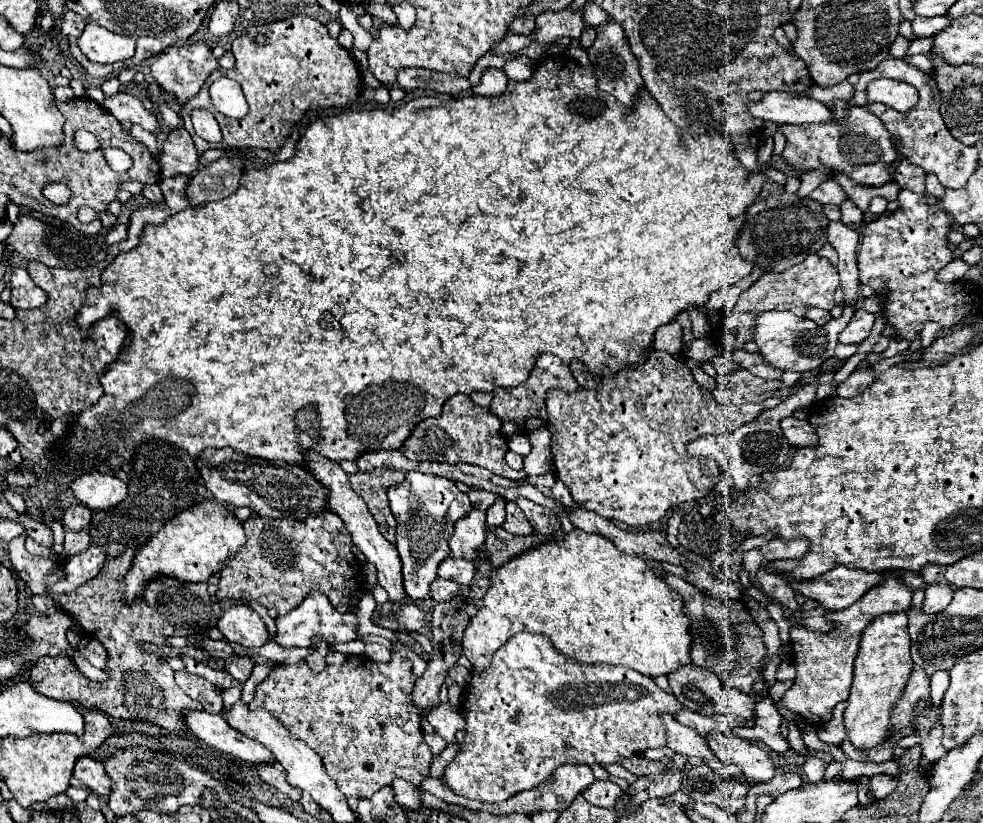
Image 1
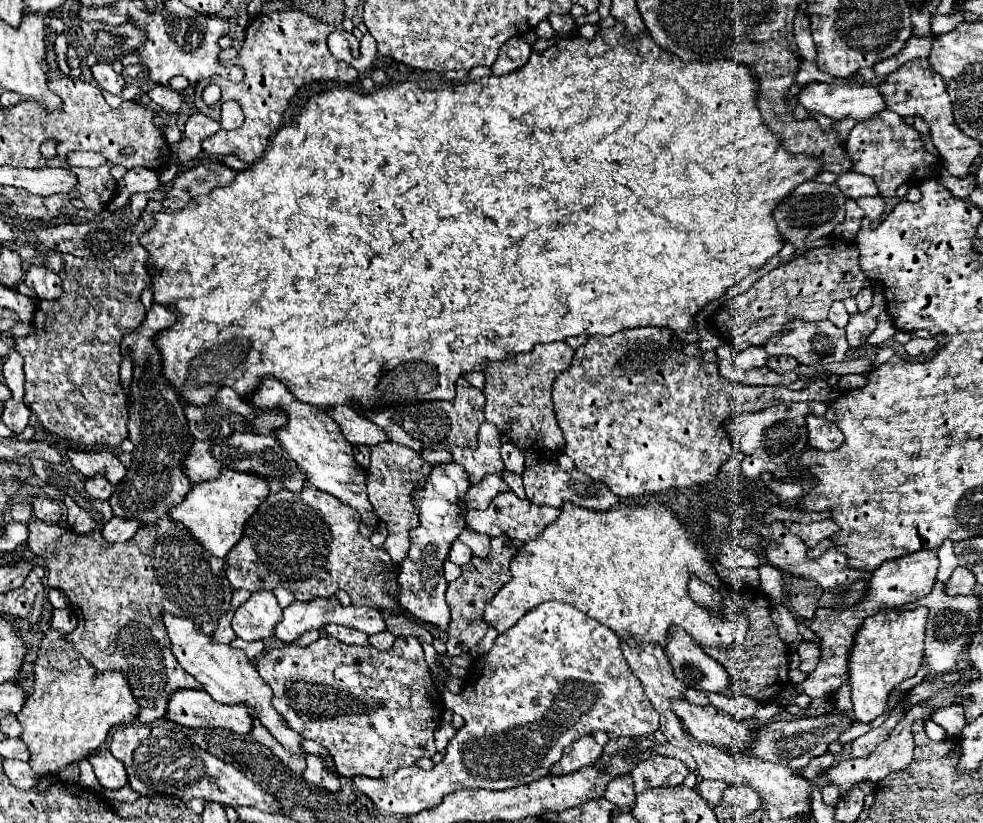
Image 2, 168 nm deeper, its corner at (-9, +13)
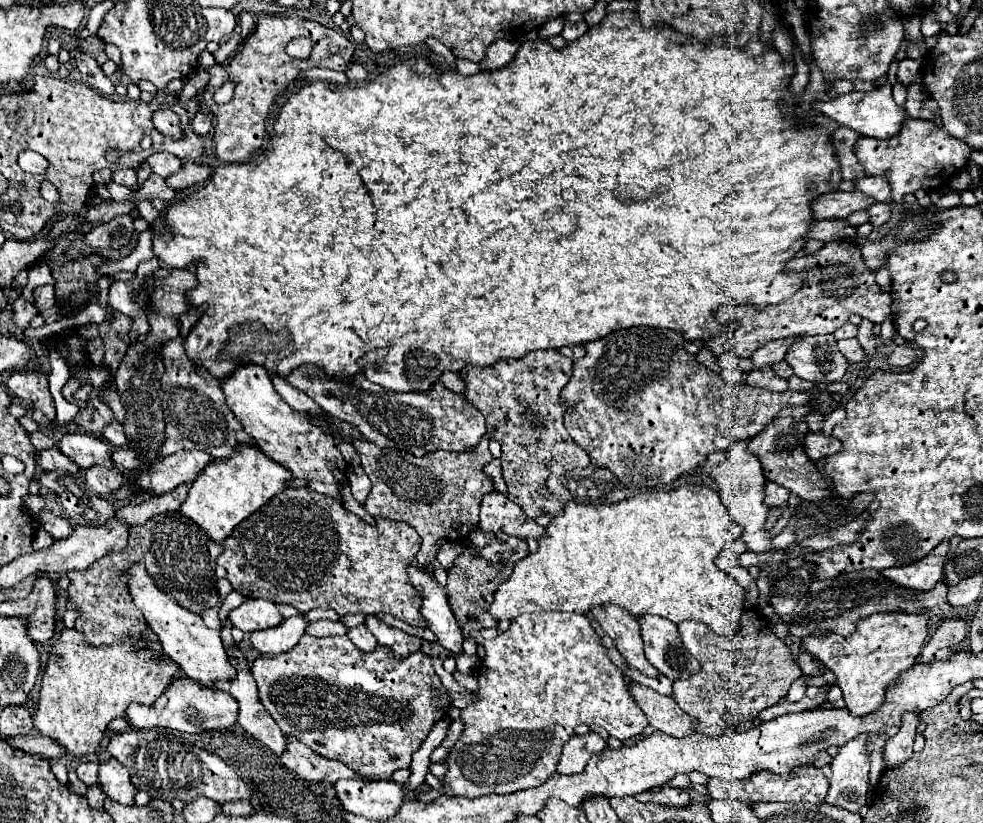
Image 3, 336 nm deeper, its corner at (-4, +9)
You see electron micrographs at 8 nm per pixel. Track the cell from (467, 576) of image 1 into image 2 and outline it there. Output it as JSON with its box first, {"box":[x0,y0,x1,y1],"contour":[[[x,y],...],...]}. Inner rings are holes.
{"box":[459,529,491,557],"contour":[[[465,529],[465,531],[459,535],[459,539],[461,539],[463,543],[467,543],[467,545],[471,547],[471,551],[473,551],[475,555],[479,555],[479,557],[483,557],[483,555],[487,555],[487,551],[491,551],[491,543],[489,543],[491,537],[483,535],[483,533]]]}

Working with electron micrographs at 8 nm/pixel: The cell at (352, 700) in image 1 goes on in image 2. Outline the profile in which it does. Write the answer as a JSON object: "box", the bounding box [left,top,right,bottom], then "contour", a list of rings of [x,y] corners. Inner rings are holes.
{"box":[257,635,445,779],"contour":[[[323,635],[315,643],[311,643],[307,647],[299,647],[299,645],[291,643],[291,645],[279,645],[275,649],[267,651],[265,655],[261,655],[257,659],[257,671],[265,679],[265,683],[273,689],[273,707],[283,715],[283,719],[289,723],[289,727],[299,731],[299,735],[303,735],[303,739],[317,741],[321,747],[325,747],[331,753],[333,761],[335,761],[335,767],[337,767],[337,771],[343,777],[349,777],[349,779],[355,777],[355,775],[387,777],[387,775],[395,773],[399,767],[409,767],[409,765],[413,765],[421,757],[429,757],[431,759],[437,753],[435,741],[433,741],[433,733],[435,733],[435,729],[443,721],[445,705],[443,705],[443,697],[441,697],[437,685],[433,683],[433,679],[429,675],[429,667],[427,667],[425,659],[423,659],[423,647],[421,647],[421,643],[415,637],[397,637],[395,645],[389,651],[379,651],[379,649],[375,649],[371,645],[347,645],[347,643],[337,641],[331,635]]]}

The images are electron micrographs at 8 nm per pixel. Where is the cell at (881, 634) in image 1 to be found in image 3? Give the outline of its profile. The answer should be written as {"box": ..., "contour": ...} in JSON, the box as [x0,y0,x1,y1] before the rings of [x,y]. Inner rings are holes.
{"box":[798,613,928,717],"contour":[[[878,613],[870,619],[862,619],[856,631],[848,637],[806,637],[800,643],[798,653],[818,657],[836,675],[850,715],[866,717],[878,711],[878,707],[884,703],[886,687],[890,687],[890,683],[898,683],[898,675],[908,671],[918,661],[922,645],[928,639],[926,623],[926,615]]]}

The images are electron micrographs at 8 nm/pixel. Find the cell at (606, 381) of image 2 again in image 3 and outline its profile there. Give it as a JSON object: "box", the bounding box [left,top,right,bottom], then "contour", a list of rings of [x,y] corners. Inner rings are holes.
{"box":[560,329,812,489],"contour":[[[620,329],[608,337],[602,337],[600,341],[586,343],[584,349],[586,355],[574,361],[574,375],[560,395],[560,401],[568,407],[564,413],[564,427],[570,437],[588,453],[592,465],[610,469],[616,479],[630,489],[660,477],[662,485],[674,483],[682,473],[690,473],[704,463],[710,453],[728,449],[734,441],[750,439],[762,431],[762,427],[766,427],[780,409],[788,405],[808,405],[812,399],[808,393],[798,391],[774,393],[748,387],[746,383],[728,385],[720,373],[700,365],[696,357],[684,349],[682,335],[670,329]],[[674,373],[678,373],[680,379],[668,379],[668,375]]]}

